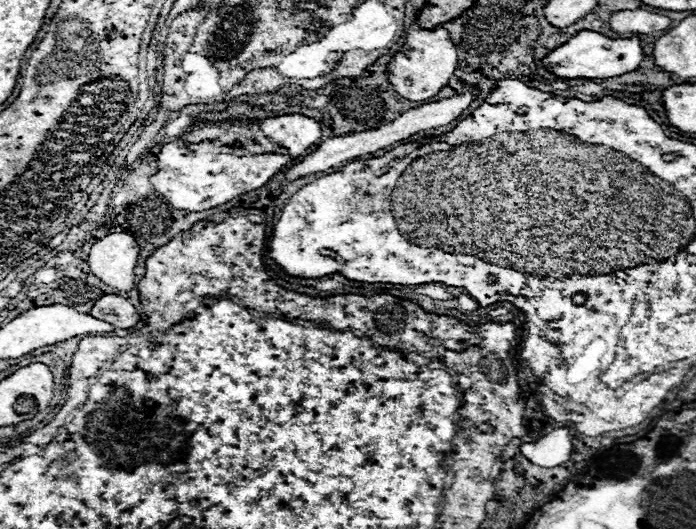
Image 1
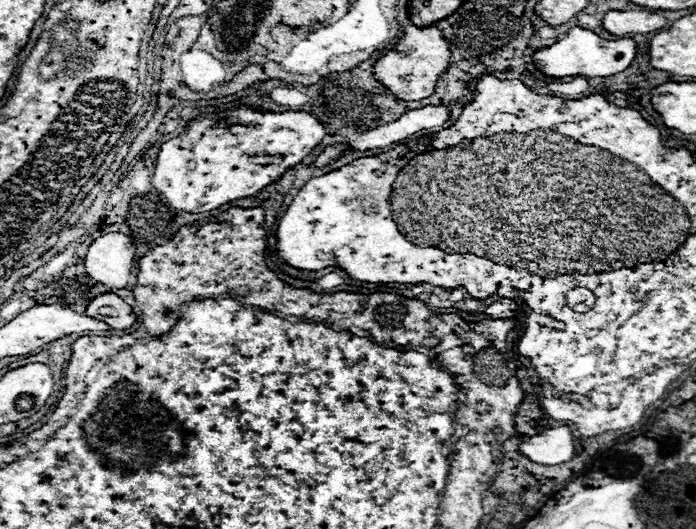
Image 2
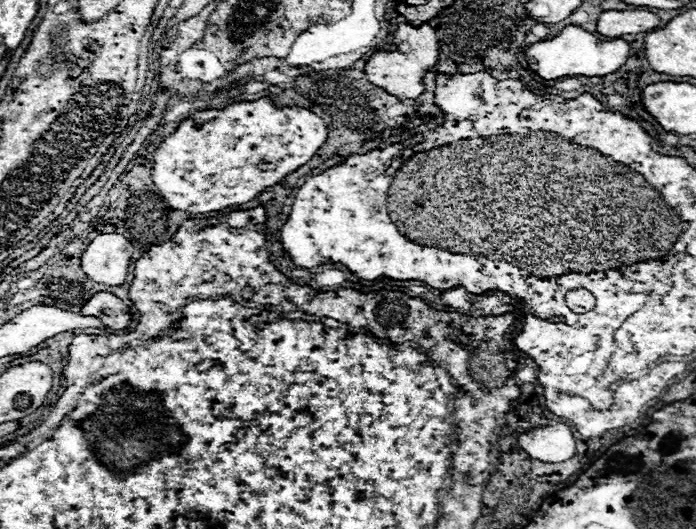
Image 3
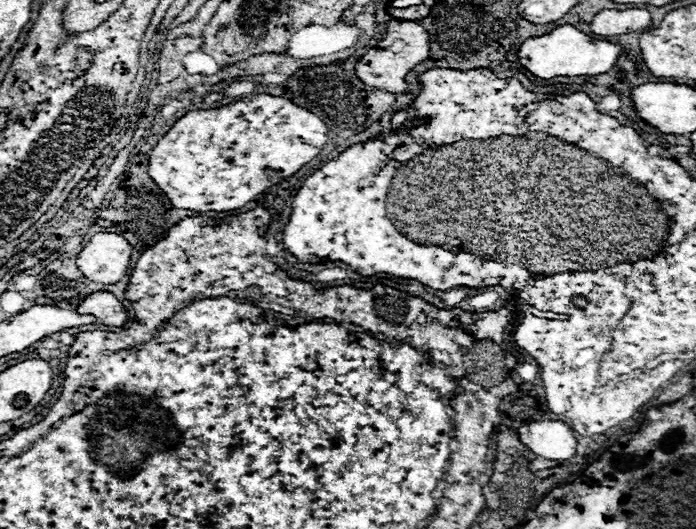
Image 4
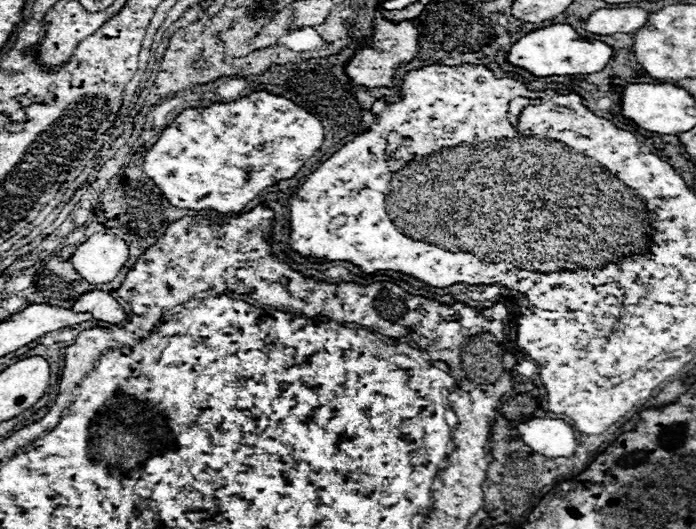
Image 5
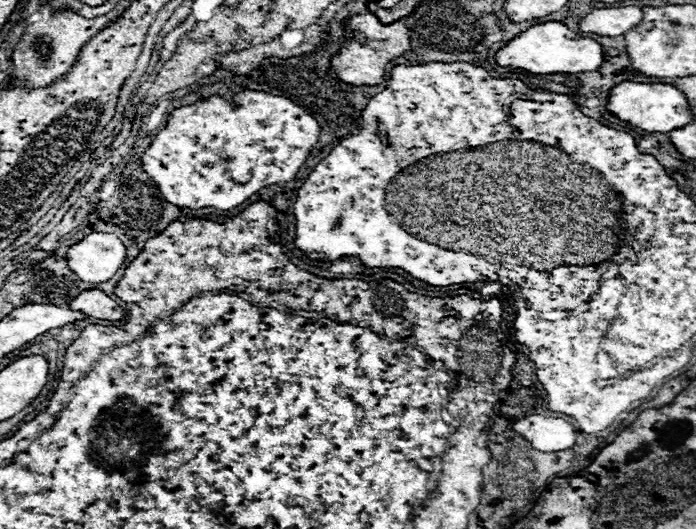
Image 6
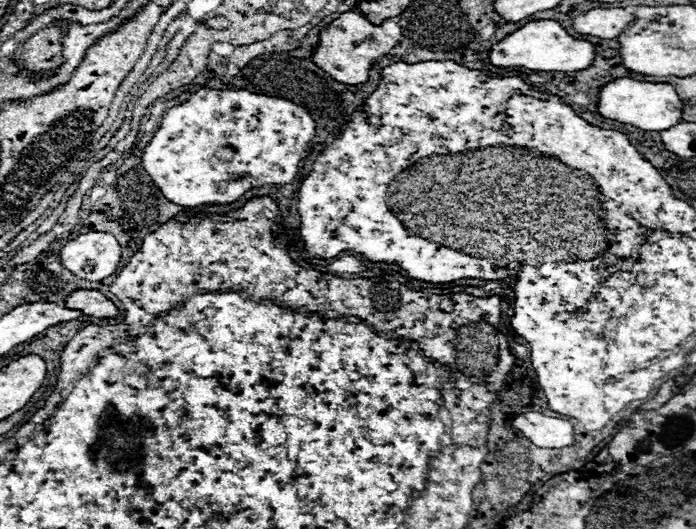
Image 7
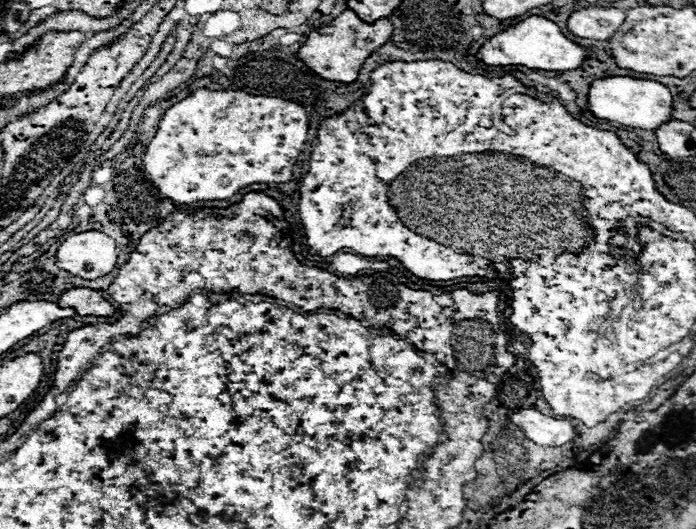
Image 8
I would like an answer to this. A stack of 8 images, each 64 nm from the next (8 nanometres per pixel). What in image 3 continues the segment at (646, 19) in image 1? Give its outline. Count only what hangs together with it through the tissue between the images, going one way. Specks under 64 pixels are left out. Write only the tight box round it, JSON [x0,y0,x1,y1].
[596,10,660,38]

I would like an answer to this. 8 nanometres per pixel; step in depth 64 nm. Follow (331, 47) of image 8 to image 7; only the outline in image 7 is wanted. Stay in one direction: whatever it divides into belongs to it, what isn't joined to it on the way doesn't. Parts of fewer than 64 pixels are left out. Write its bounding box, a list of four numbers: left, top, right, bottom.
[312,12,402,84]

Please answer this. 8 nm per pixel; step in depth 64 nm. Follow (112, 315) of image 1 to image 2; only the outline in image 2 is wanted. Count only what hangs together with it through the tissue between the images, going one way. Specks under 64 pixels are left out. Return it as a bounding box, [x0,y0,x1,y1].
[86,292,136,330]

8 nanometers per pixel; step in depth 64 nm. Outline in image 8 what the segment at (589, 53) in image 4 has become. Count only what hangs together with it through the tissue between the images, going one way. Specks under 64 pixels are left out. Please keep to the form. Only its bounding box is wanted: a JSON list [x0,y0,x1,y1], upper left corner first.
[476,16,586,70]

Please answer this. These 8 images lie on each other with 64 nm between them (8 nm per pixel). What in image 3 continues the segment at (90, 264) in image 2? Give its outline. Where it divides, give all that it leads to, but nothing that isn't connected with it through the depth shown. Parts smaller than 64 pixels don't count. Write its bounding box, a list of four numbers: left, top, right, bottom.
[80,234,132,286]

